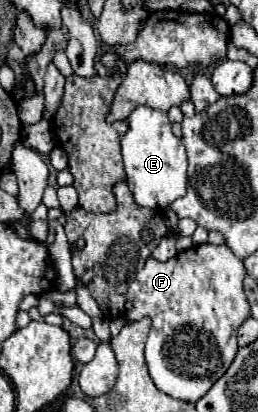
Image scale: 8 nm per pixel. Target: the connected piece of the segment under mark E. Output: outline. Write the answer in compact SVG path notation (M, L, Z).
M139 106L127 118L129 130L121 138L123 162L127 172L127 184L135 196L135 202L145 208L167 208L173 200L185 194L187 184L187 156L183 142L171 132L171 122L165 112Z

